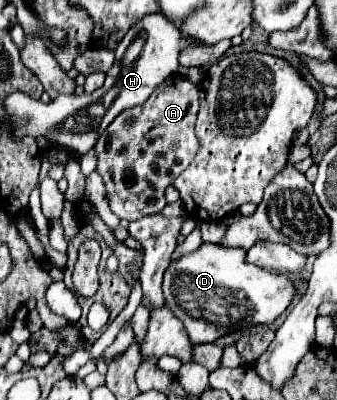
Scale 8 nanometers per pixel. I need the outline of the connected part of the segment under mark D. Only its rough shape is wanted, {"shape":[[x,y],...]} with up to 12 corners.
{"shape":[[201,243],[163,277],[191,343],[273,323],[289,277]]}

